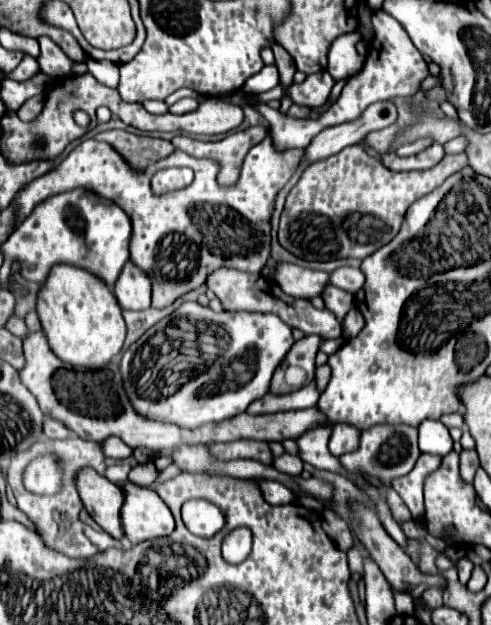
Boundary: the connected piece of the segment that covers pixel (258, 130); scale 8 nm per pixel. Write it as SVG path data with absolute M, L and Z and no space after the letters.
M252 126L252 128L240 130L240 132L232 132L232 134L224 136L222 140L204 142L204 140L196 140L196 138L176 136L172 140L172 144L190 156L218 160L222 166L222 170L218 174L218 182L232 184L239 176L240 162L243 162L248 150L252 146L256 146L258 142L262 142L268 134L270 134L270 130L266 126Z

